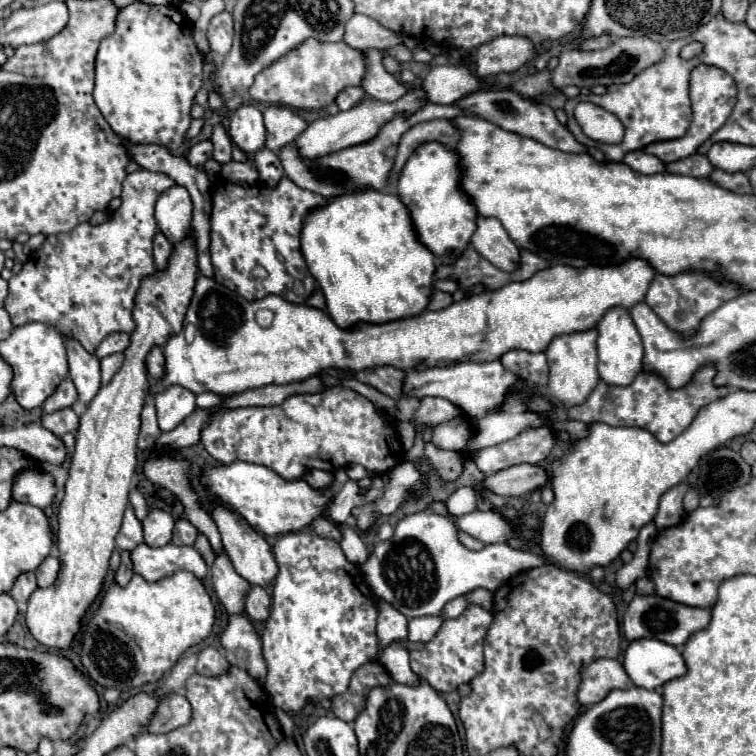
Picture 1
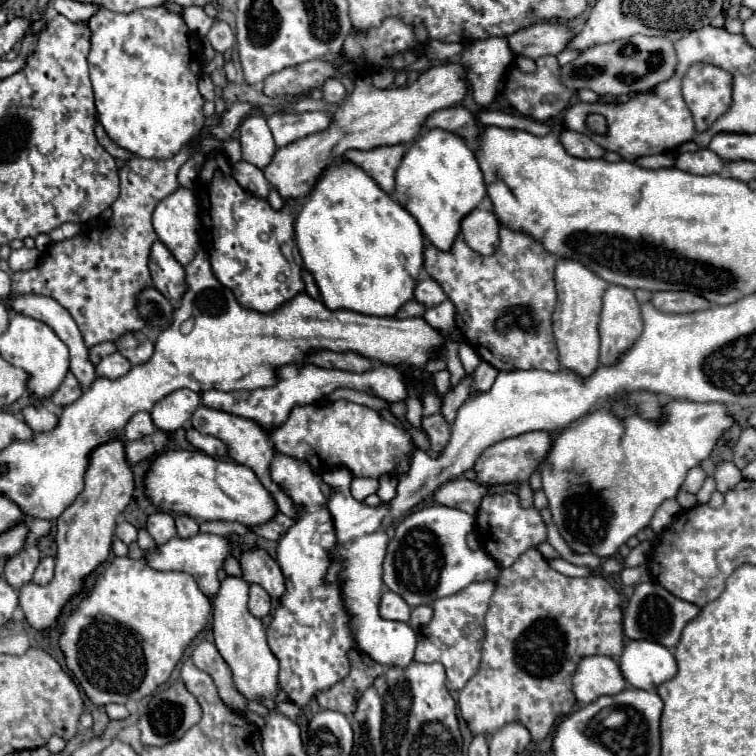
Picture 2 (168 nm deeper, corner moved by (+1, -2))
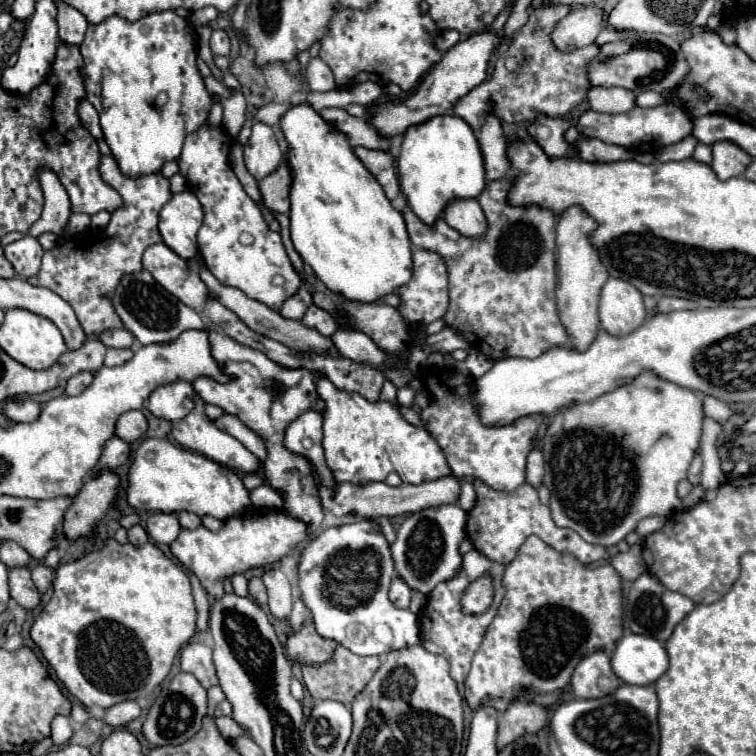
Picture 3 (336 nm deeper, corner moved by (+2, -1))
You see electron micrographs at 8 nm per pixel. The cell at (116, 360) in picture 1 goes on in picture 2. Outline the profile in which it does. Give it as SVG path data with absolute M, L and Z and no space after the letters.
M118 351L108 355L108 357L104 357L96 365L96 373L102 375L102 377L110 377L110 379L118 379L118 377L126 375L130 369L132 369L132 363L126 357L122 357Z

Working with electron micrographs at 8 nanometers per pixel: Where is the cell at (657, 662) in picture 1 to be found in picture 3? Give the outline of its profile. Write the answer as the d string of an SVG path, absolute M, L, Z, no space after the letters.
M627 634L617 642L611 664L621 682L653 686L667 672L669 658L663 644L655 638Z

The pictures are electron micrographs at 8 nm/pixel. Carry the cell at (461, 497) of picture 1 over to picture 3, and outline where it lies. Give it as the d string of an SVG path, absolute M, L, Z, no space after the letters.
M445 504L439 508L425 508L405 518L397 530L397 540L391 544L391 554L395 562L397 576L401 576L409 588L429 594L439 582L451 580L461 572L463 556L459 554L459 544L465 536L467 512L457 508L457 504Z

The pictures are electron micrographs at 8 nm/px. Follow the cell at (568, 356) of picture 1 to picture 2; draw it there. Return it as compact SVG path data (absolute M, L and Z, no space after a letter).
M558 259L555 267L555 286L558 291L558 303L552 325L554 325L554 339L560 351L560 363L566 369L578 369L582 377L592 373L598 363L598 313L602 309L602 293L608 289L606 281L602 281L596 273L592 273L586 265L574 259Z

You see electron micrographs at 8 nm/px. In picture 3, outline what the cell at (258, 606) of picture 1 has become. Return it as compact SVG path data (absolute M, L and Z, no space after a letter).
M251 578L251 580L249 580L249 596L251 596L257 604L265 604L265 602L267 602L267 590L265 590L261 578Z

